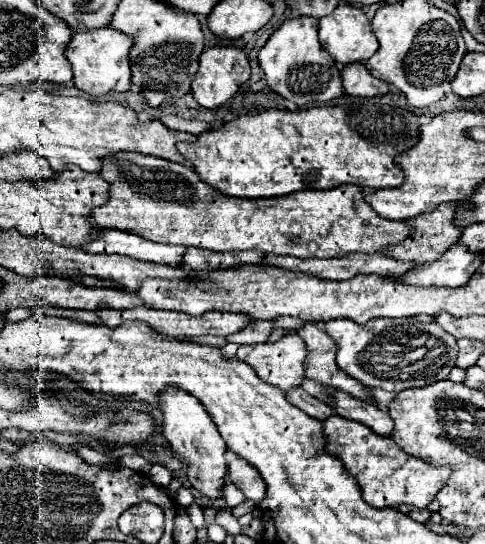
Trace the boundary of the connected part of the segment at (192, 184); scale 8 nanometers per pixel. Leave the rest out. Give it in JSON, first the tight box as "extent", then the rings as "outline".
{"extent":[88,153,412,257],"outline":[[[116,153],[104,157],[100,177],[110,183],[108,201],[88,215],[94,227],[100,229],[120,229],[136,233],[144,239],[156,243],[184,245],[184,247],[202,247],[210,251],[262,251],[276,255],[294,255],[294,257],[342,257],[352,251],[376,253],[386,245],[398,243],[412,233],[404,221],[388,221],[376,215],[362,197],[360,187],[340,185],[328,191],[300,191],[290,193],[288,197],[266,197],[266,199],[236,199],[222,195],[210,185],[202,183],[198,175],[180,163],[164,161],[162,157],[144,157],[144,153]]]}

